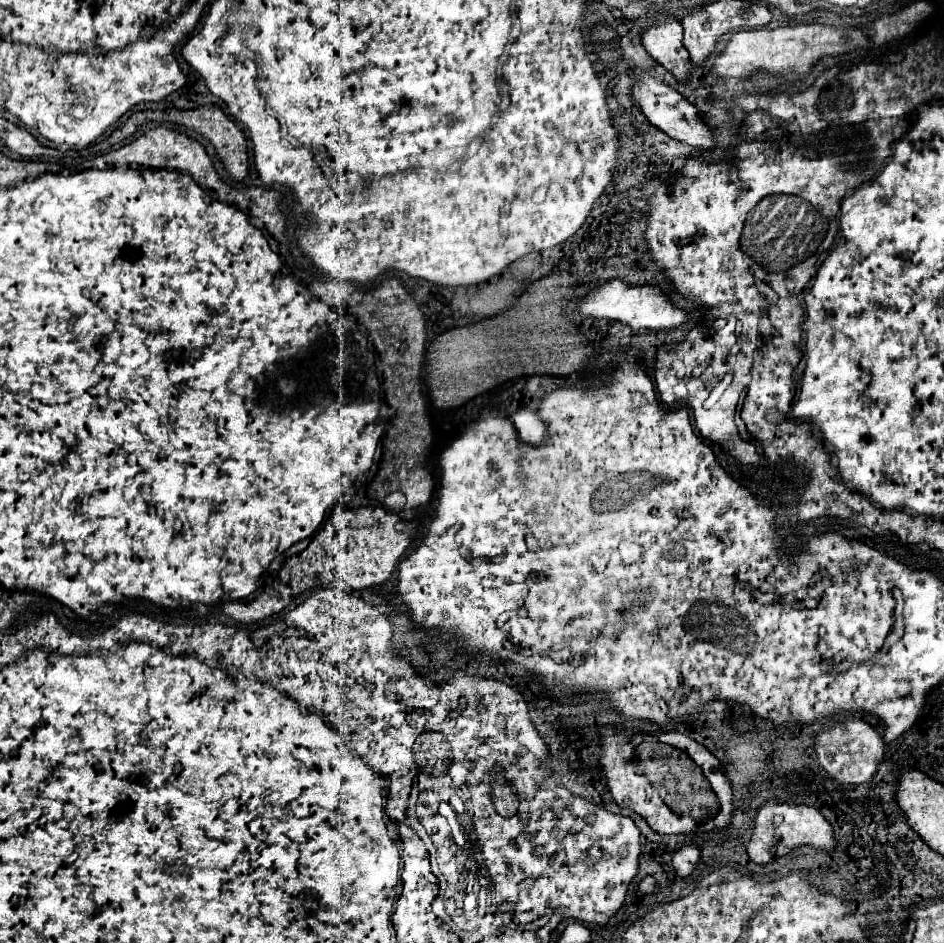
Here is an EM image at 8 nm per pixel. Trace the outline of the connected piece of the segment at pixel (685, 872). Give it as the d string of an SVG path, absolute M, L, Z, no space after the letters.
M684 846L684 848L680 848L680 850L674 854L672 864L674 864L676 874L678 874L680 878L688 878L688 876L694 872L698 860L700 860L698 848L696 848L696 846Z

